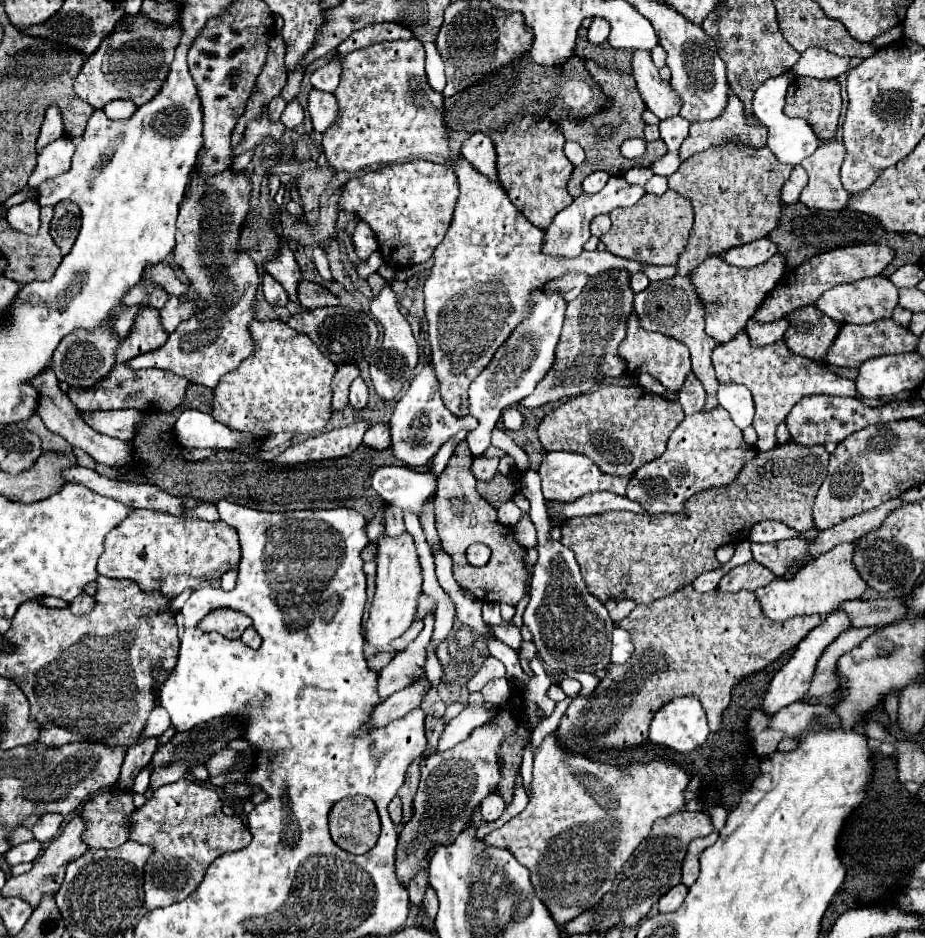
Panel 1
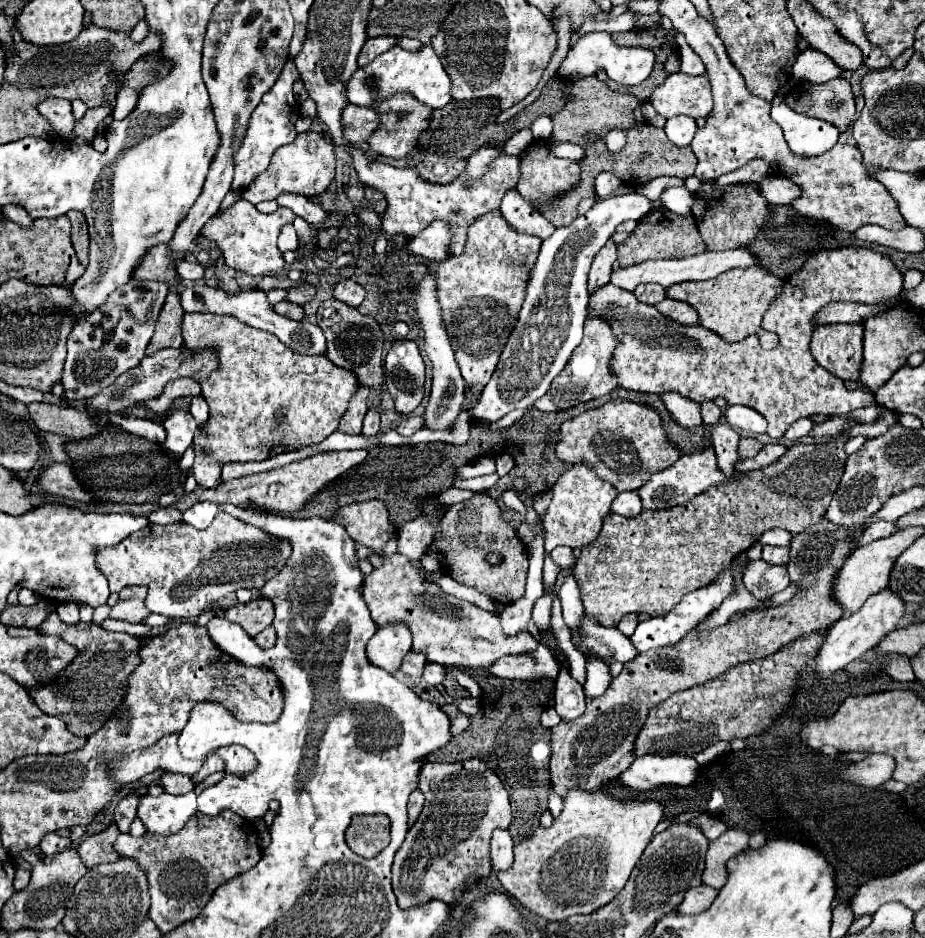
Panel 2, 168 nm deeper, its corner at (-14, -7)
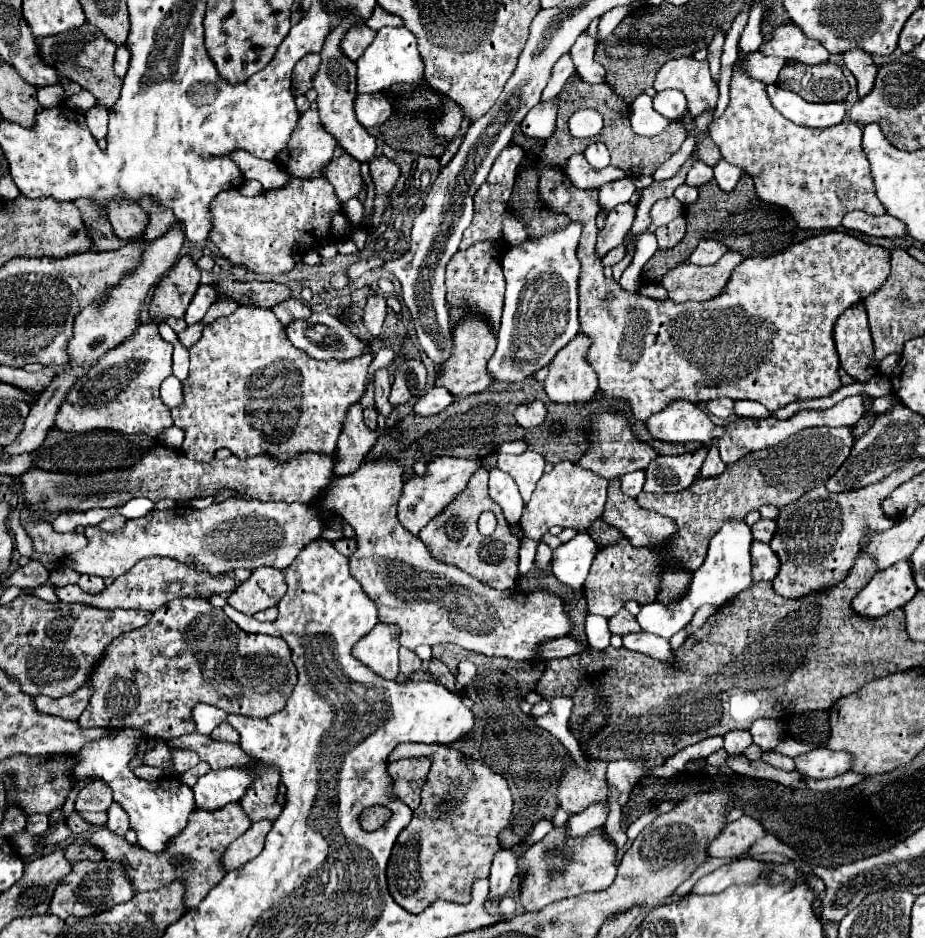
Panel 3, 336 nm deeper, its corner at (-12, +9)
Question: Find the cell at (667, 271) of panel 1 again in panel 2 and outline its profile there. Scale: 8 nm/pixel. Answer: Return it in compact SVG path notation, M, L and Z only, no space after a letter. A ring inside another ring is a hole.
M761 266L755 268L735 268L727 270L725 274L705 280L705 282L681 282L671 288L667 288L667 298L681 300L691 304L697 314L701 326L717 332L725 340L743 340L749 334L760 334L761 346L764 349L773 349L779 343L779 338L775 333L768 331L767 340L765 332L761 328L761 318L773 298L779 294L783 280L765 272Z

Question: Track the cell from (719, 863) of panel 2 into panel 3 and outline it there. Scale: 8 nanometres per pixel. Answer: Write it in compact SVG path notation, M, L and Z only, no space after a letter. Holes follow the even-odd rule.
M741 816L735 822L725 824L725 828L719 832L711 844L707 854L711 858L731 858L741 856L749 850L751 844L755 844L759 838L765 836L765 830L759 822L755 822L751 816Z

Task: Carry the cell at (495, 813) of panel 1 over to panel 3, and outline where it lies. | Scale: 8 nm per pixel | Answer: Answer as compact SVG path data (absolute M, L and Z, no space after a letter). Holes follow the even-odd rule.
M499 846L493 858L491 866L491 876L489 876L489 898L501 898L511 890L513 878L517 876L517 866L515 866L515 854L507 846Z

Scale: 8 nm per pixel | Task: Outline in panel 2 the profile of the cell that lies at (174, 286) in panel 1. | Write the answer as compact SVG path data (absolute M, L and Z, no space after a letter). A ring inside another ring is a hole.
M157 244L155 248L151 248L151 252L147 252L147 256L143 256L143 260L139 262L139 268L135 270L133 278L137 278L137 280L161 280L167 284L179 282L179 276L175 272L175 264L171 262L167 244Z

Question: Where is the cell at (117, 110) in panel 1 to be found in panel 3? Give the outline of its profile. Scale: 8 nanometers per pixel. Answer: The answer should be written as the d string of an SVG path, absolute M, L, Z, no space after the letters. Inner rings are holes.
M121 44L119 48L117 48L117 54L115 54L115 74L119 76L119 78L125 78L125 74L127 74L127 68L129 68L129 48L127 48L127 44Z

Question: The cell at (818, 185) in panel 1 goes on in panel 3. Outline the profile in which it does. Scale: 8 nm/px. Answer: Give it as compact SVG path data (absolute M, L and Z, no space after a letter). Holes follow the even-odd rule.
M737 60L731 66L729 92L731 92L729 106L721 118L711 122L709 136L719 146L723 160L745 168L745 172L753 178L755 192L761 200L793 212L799 228L817 228L817 230L839 228L843 216L851 210L863 210L873 216L883 216L887 212L875 194L869 162L865 160L865 154L861 150L861 136L863 136L861 126L857 126L855 122L841 122L829 128L805 128L793 124L773 108L767 96L767 86L761 80L749 78L741 60Z

